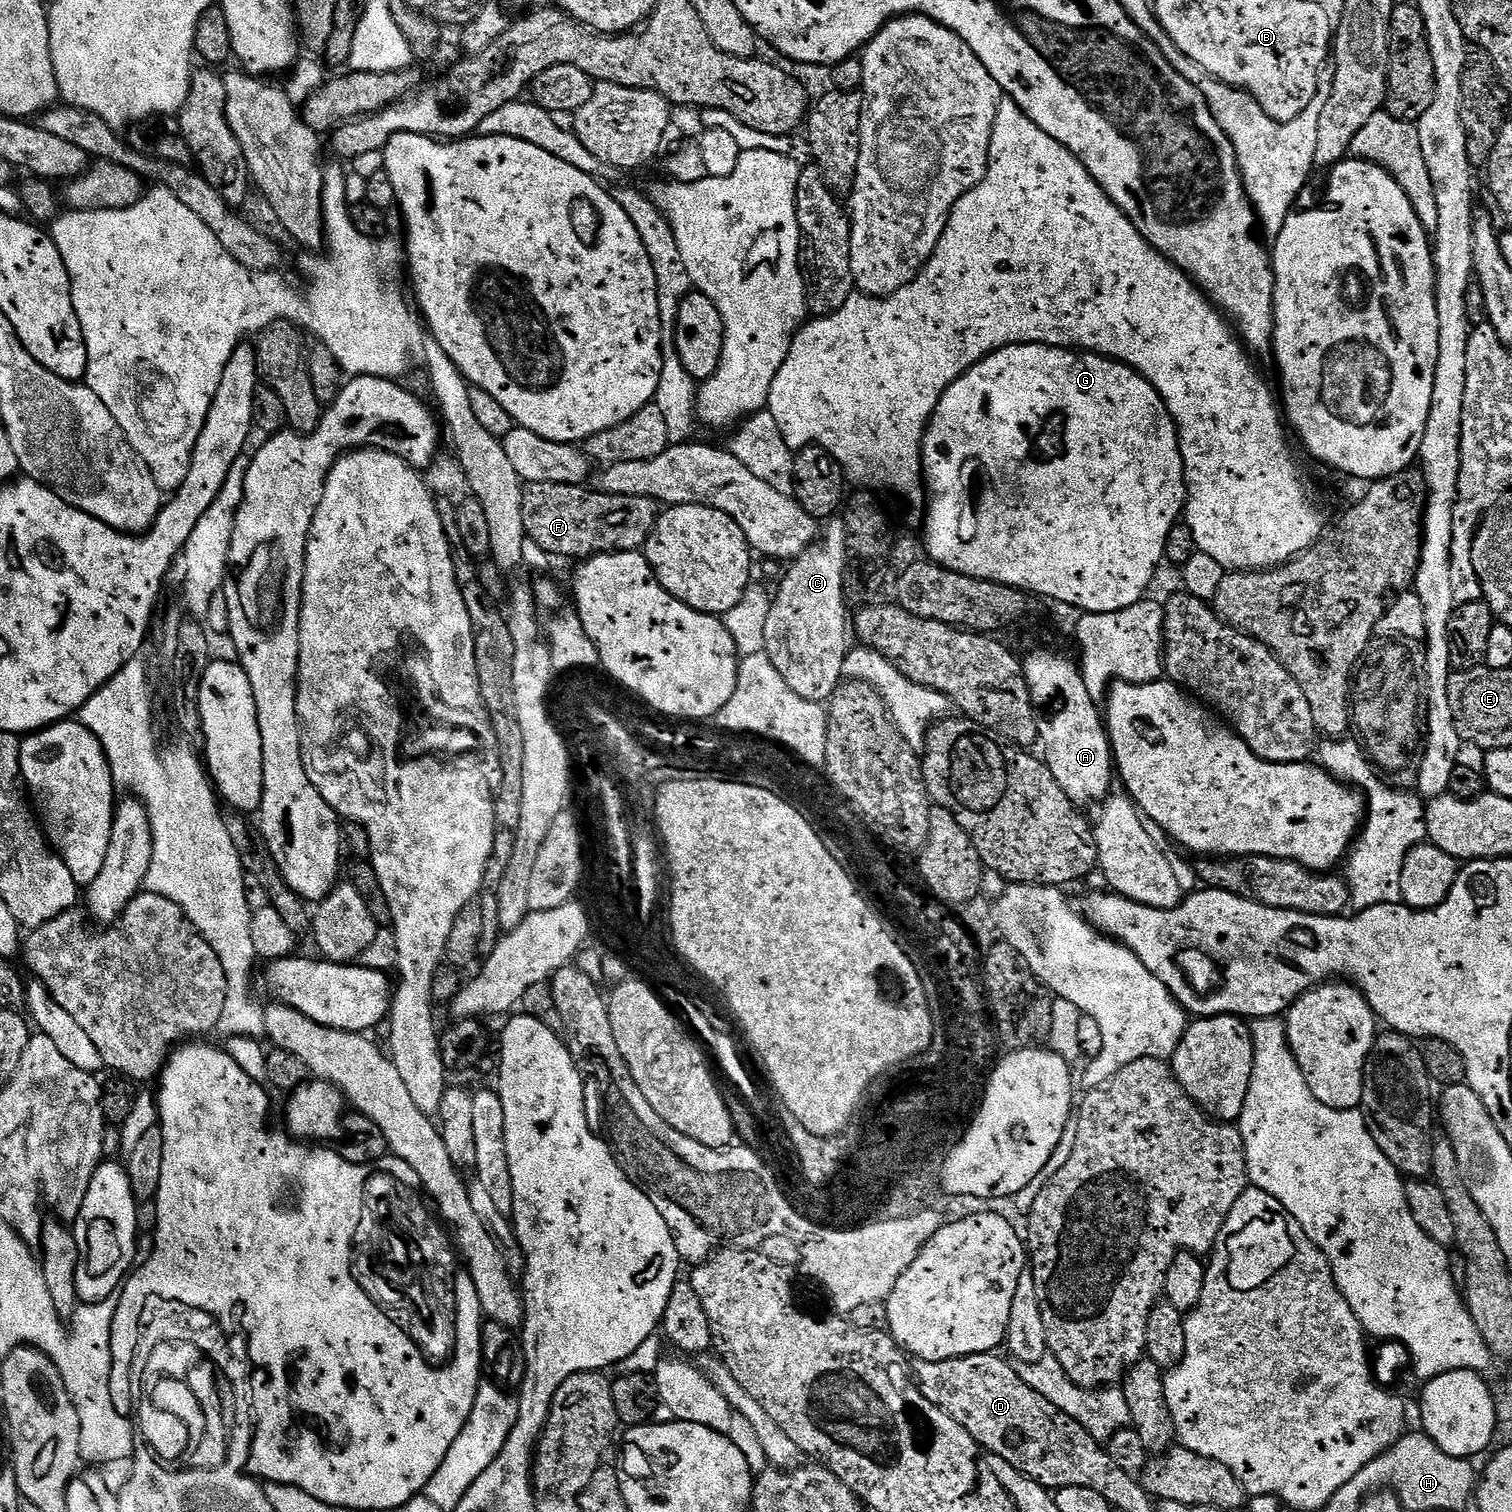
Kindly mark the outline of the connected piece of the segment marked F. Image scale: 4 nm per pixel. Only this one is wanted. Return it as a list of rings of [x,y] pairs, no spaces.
[[[525,484],[522,494],[525,537],[533,539],[552,558],[569,556],[575,562],[607,552],[643,549],[654,530],[657,515],[658,505],[650,498],[615,496],[579,484]]]

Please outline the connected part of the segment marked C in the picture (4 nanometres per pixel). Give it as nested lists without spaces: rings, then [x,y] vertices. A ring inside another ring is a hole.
[[[833,518],[823,525],[816,543],[796,557],[787,565],[788,573],[780,580],[780,589],[772,596],[770,614],[767,615],[765,648],[770,662],[774,662],[774,670],[782,674],[786,686],[798,694],[798,698],[806,698],[806,702],[824,704],[832,699],[842,681],[845,679],[844,663],[850,651],[850,612],[844,590],[846,569],[849,567],[848,539],[843,519]]]

